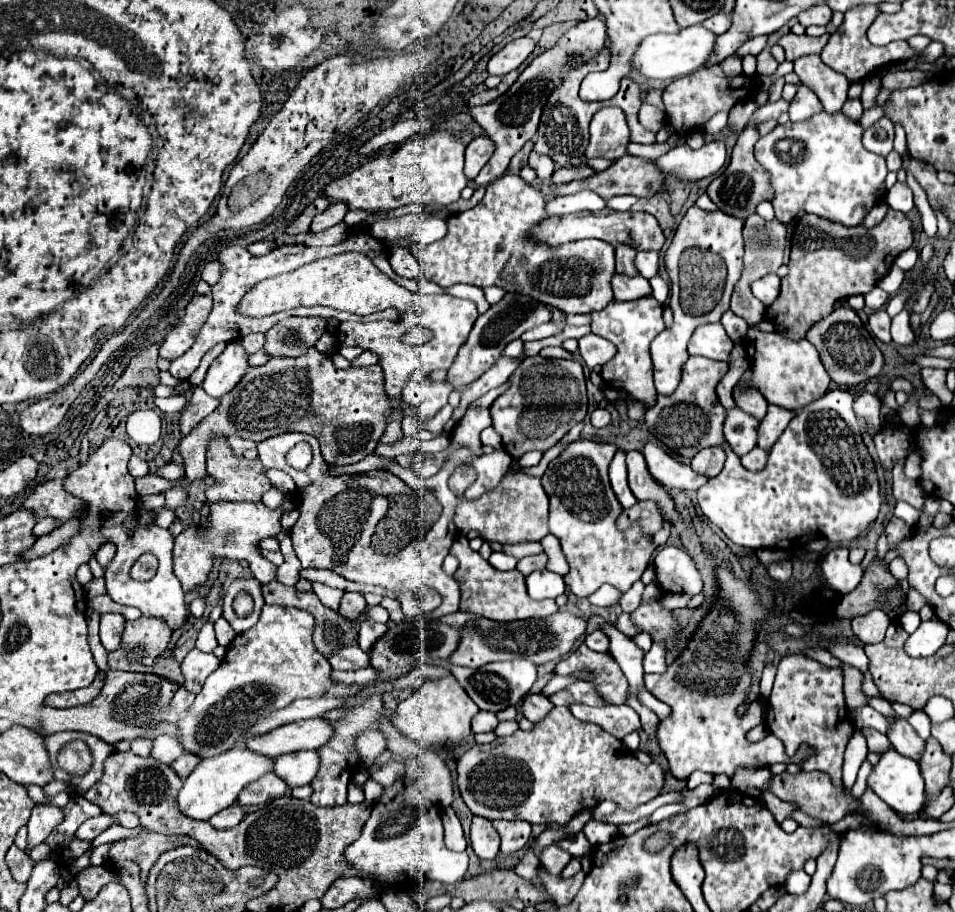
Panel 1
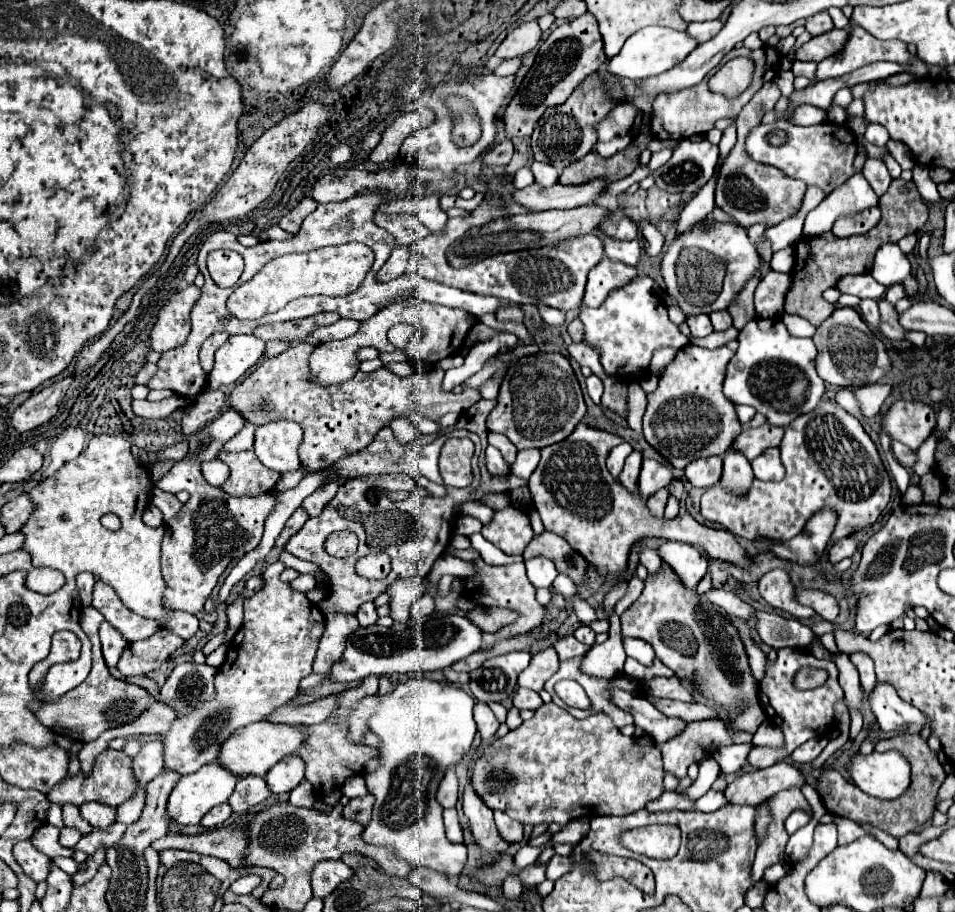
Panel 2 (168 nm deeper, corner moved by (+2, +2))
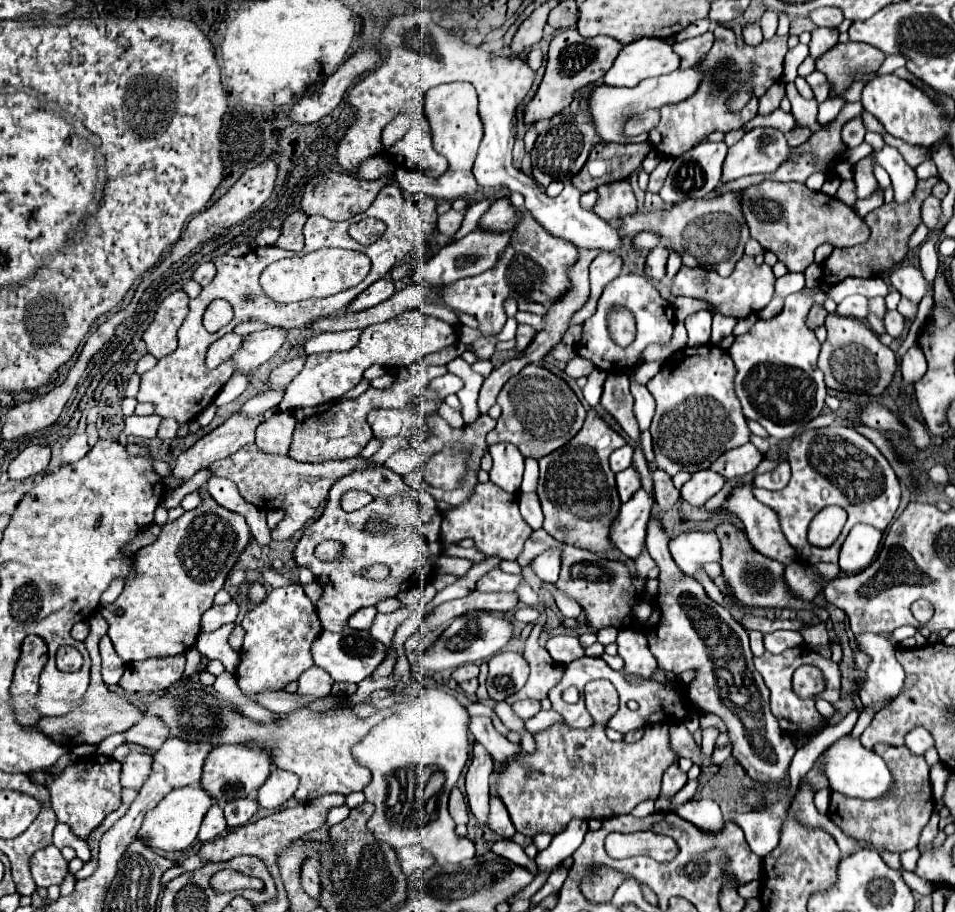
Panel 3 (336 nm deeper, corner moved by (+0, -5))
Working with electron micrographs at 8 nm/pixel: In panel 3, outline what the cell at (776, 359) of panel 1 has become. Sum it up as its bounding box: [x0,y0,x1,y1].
[729,291,827,441]

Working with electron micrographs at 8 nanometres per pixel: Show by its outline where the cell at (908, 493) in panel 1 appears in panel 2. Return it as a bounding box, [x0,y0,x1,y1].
[883,400,937,452]

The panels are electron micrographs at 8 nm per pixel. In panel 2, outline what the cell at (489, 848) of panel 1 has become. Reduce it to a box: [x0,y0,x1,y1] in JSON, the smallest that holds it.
[463,784,509,852]

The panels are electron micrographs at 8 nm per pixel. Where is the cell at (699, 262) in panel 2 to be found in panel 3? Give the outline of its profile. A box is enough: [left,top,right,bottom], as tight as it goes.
[671,255,775,319]

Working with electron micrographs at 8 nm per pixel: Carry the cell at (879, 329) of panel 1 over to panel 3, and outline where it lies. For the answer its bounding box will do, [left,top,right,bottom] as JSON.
[837,295,867,321]

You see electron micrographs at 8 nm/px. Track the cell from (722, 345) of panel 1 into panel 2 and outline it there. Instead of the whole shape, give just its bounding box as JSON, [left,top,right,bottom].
[687,314,713,338]

